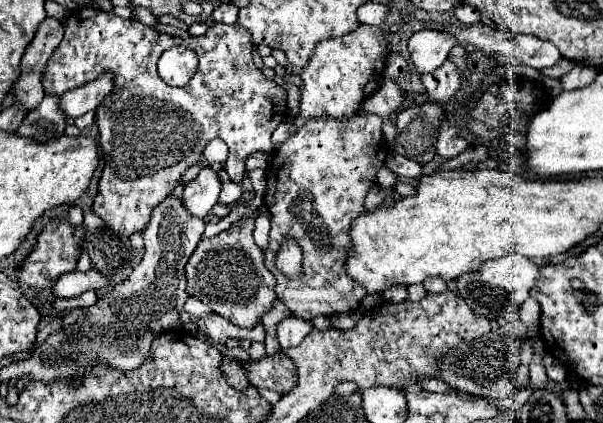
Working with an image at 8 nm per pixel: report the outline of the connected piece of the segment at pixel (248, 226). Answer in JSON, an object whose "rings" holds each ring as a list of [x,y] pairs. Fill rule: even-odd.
{"rings":[[[243,217],[233,227],[229,227],[227,231],[211,237],[211,239],[203,239],[197,245],[195,253],[191,255],[191,261],[187,263],[187,293],[199,297],[205,305],[209,305],[223,319],[227,319],[233,325],[243,327],[243,329],[255,327],[257,321],[261,321],[261,317],[267,311],[271,311],[273,303],[277,301],[275,277],[265,269],[263,251],[253,241],[253,221],[255,221],[253,217]]]}

